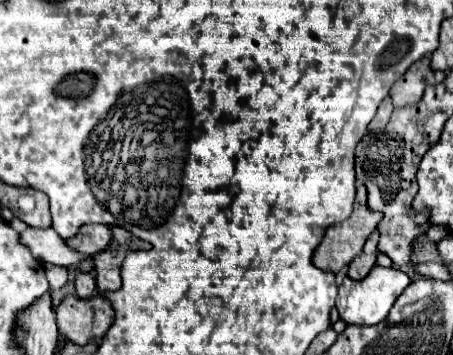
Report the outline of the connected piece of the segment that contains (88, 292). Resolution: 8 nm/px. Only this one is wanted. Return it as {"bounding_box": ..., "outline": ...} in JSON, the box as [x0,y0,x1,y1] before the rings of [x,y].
{"bounding_box":[77,274,97,298],"outline":[[[77,274],[77,296],[79,298],[91,298],[97,294],[97,286],[95,286],[95,278],[91,274]]]}

